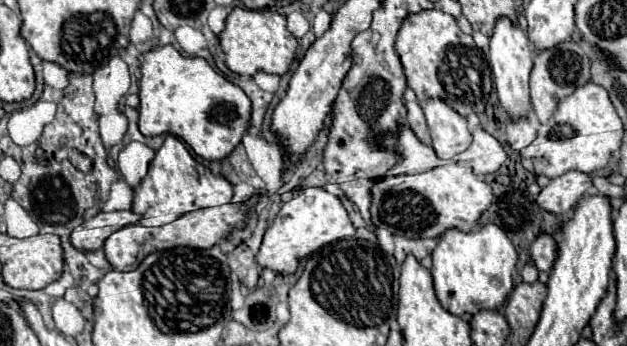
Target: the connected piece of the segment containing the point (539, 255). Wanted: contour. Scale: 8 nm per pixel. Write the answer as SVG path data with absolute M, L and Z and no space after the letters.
M539 233L531 245L531 259L539 271L549 273L557 259L557 239L551 233Z

